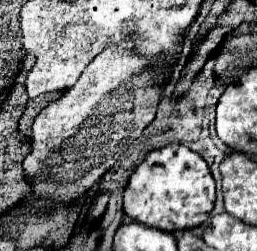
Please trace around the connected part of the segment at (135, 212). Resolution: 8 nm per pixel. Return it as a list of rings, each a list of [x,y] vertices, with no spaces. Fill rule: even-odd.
[[[177,142],[149,152],[131,174],[123,194],[123,210],[129,218],[167,232],[203,224],[213,210],[213,202],[215,180],[207,162],[197,152]]]

